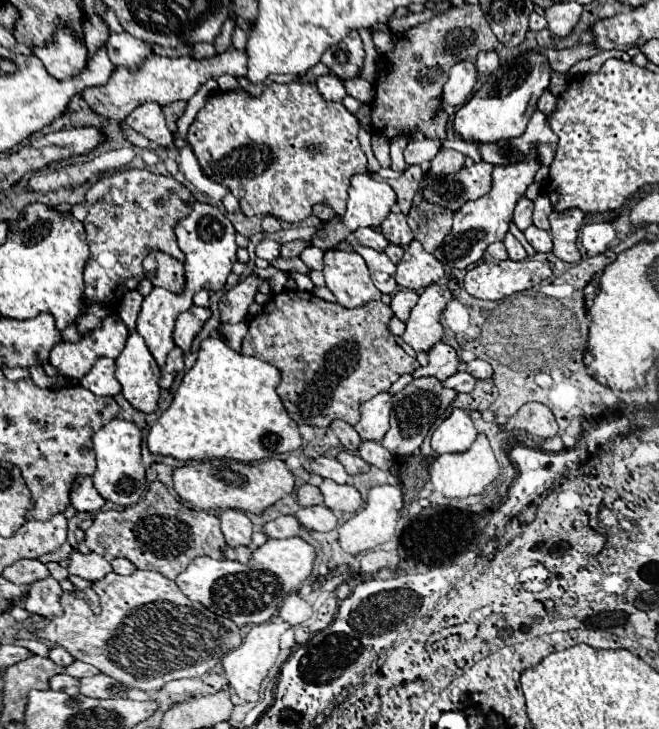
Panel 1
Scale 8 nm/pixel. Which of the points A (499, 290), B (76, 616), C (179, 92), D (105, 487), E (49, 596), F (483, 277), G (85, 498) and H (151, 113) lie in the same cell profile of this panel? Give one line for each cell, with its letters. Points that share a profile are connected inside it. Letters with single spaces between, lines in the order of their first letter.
A F
B
C
D
E
G
H

